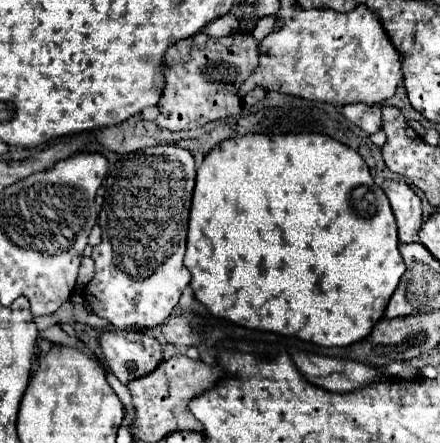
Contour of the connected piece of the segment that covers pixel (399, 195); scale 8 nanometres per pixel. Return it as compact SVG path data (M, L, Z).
M393 179L383 181L381 187L391 201L391 209L397 219L399 241L401 243L415 241L423 225L423 219L421 219L421 201L415 195L413 187L405 181L393 181Z

